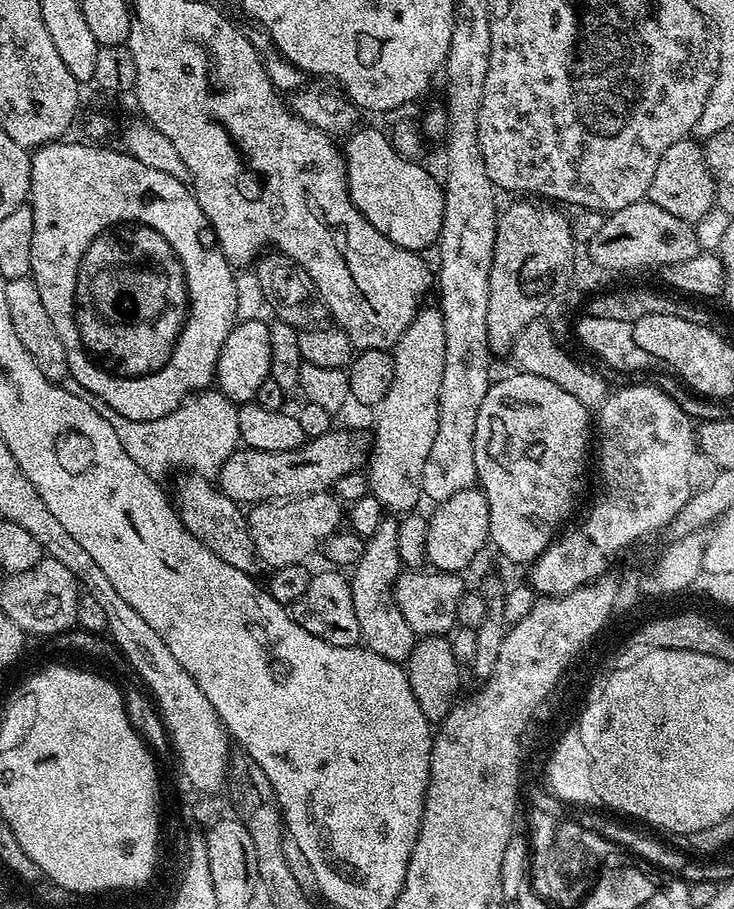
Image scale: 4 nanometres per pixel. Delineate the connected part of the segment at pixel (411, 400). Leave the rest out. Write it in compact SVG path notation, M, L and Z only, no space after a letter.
M421 307L412 324L402 334L401 340L394 349L396 357L396 377L394 386L390 386L390 394L378 406L380 417L376 420L376 453L371 453L372 469L366 475L371 495L377 497L388 512L407 513L422 500L424 491L423 470L426 469L431 447L434 446L435 435L439 432L440 391L443 390L444 363L446 362L446 330L444 315L439 307Z

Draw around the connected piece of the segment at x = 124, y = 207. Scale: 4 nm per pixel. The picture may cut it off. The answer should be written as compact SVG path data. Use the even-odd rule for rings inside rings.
M64 143L44 144L30 156L32 169L28 200L34 218L34 234L30 242L30 278L38 286L38 294L42 294L42 306L46 306L46 314L50 314L54 330L58 330L58 338L62 338L71 379L86 386L89 394L102 398L102 402L126 418L157 420L179 408L193 394L203 393L200 391L208 383L213 383L220 351L232 325L238 320L234 269L220 253L216 234L185 181L162 174L162 170L153 170L151 166L142 166L142 162L123 150L111 152L108 148L91 148L88 144Z

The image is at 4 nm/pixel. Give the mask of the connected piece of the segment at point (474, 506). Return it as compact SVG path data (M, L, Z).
M473 486L454 494L428 520L428 555L427 563L433 569L453 574L463 573L463 568L475 561L478 554L485 551L484 543L489 543L488 527L490 526L490 510L488 497L479 487Z

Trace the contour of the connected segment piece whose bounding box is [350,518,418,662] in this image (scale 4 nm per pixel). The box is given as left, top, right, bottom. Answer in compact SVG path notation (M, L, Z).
M381 519L379 528L367 537L365 553L350 572L354 612L358 614L363 647L387 660L407 662L411 658L418 637L410 630L402 610L396 604L395 589L402 571L398 550L398 524L394 519Z

